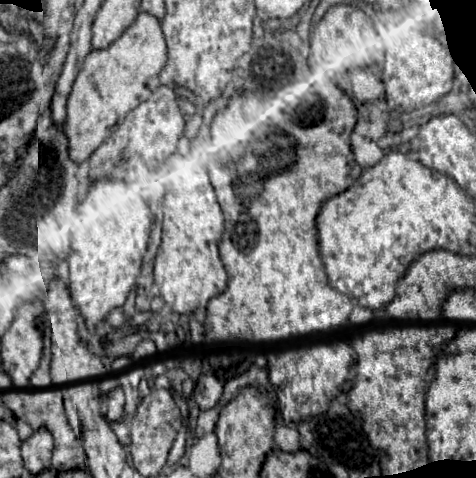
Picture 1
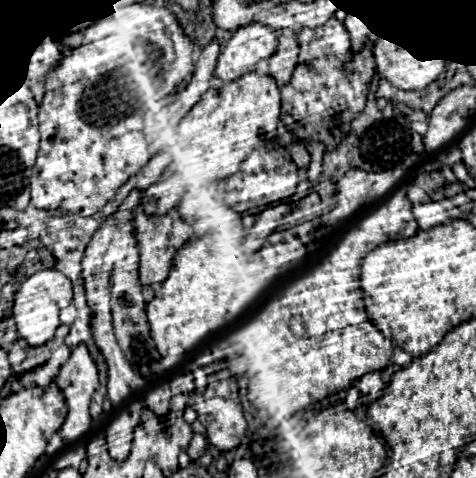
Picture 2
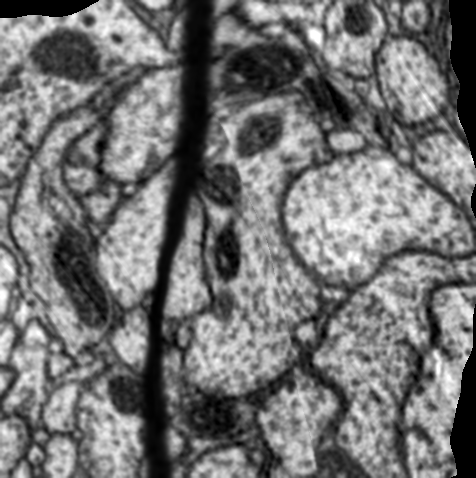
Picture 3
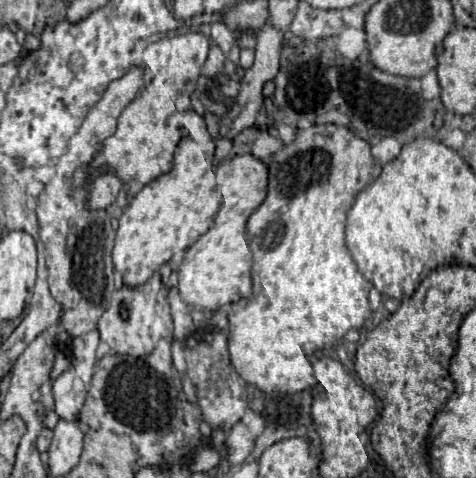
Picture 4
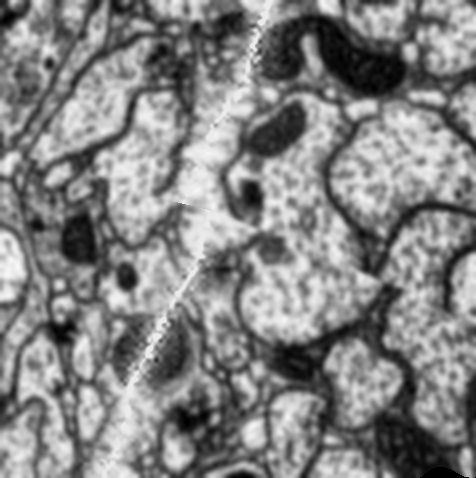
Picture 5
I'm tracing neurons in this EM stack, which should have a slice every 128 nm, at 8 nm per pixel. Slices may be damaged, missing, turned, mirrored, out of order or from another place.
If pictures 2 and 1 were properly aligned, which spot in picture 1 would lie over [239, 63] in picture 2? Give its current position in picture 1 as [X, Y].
[115, 26]

